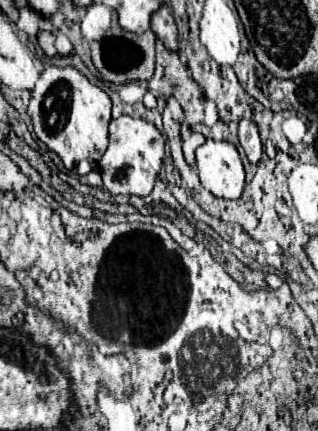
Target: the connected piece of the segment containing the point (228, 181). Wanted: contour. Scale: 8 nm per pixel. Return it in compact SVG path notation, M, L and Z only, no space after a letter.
M207 140L195 150L197 174L205 190L223 200L235 200L245 186L245 170L237 148L229 142Z

